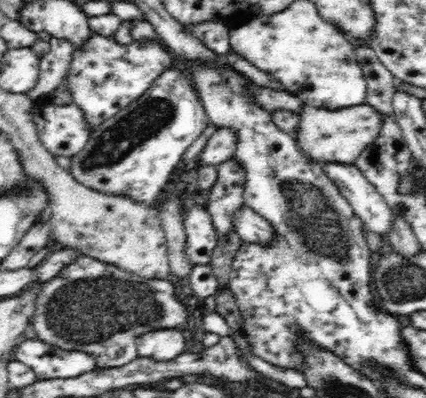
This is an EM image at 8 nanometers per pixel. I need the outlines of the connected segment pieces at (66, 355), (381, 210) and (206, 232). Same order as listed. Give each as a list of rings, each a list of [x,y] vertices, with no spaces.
[[[38,338],[24,340],[13,355],[34,369],[38,381],[74,378],[97,367],[94,357],[85,352],[64,350]]]
[[[322,163],[322,169],[352,205],[353,212],[363,221],[367,230],[386,237],[392,230],[395,213],[362,171],[354,164],[340,163]]]
[[[193,204],[186,210],[183,223],[187,236],[185,253],[192,264],[208,265],[219,236],[207,208]]]

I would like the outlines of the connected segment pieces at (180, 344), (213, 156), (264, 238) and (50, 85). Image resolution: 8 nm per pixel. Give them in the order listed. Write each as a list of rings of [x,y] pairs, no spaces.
[[[176,328],[147,332],[138,338],[137,346],[138,357],[148,357],[156,361],[172,360],[187,349],[182,330]]]
[[[218,127],[199,154],[199,161],[204,165],[218,165],[233,158],[236,152],[236,137],[228,128]]]
[[[248,205],[240,207],[233,218],[234,229],[246,243],[269,245],[273,241],[274,228],[270,222],[253,212]]]
[[[51,37],[50,51],[40,59],[40,77],[35,88],[26,93],[32,100],[44,99],[60,84],[67,82],[75,46],[64,39]]]

